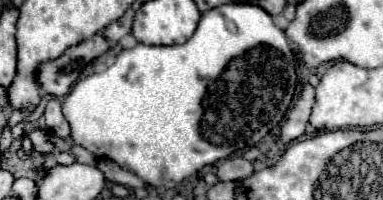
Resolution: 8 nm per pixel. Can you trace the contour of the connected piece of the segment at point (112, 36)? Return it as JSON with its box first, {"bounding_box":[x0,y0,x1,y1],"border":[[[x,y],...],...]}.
{"bounding_box":[102,20,130,44],"border":[[[116,20],[116,22],[112,22],[108,28],[104,28],[102,34],[104,34],[112,44],[116,44],[120,38],[126,36],[126,34],[130,34],[130,26],[124,28],[124,24],[122,24],[120,20]]]}

